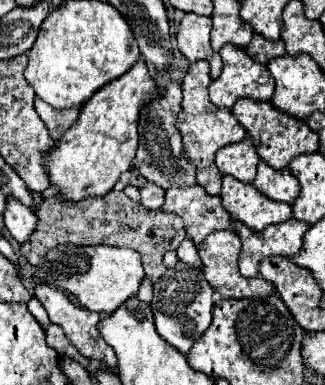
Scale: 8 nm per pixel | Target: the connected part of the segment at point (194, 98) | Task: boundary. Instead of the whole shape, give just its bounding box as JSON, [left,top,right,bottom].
[176,61,246,195]

